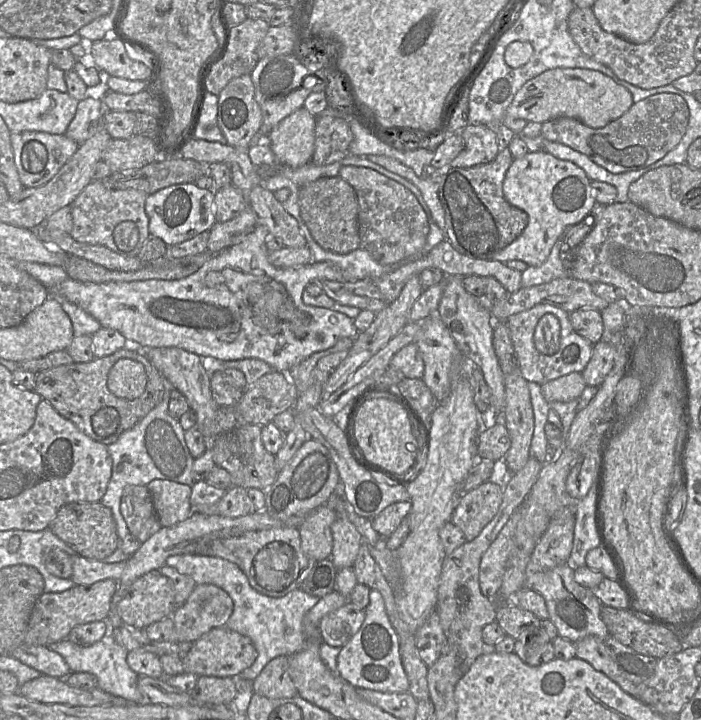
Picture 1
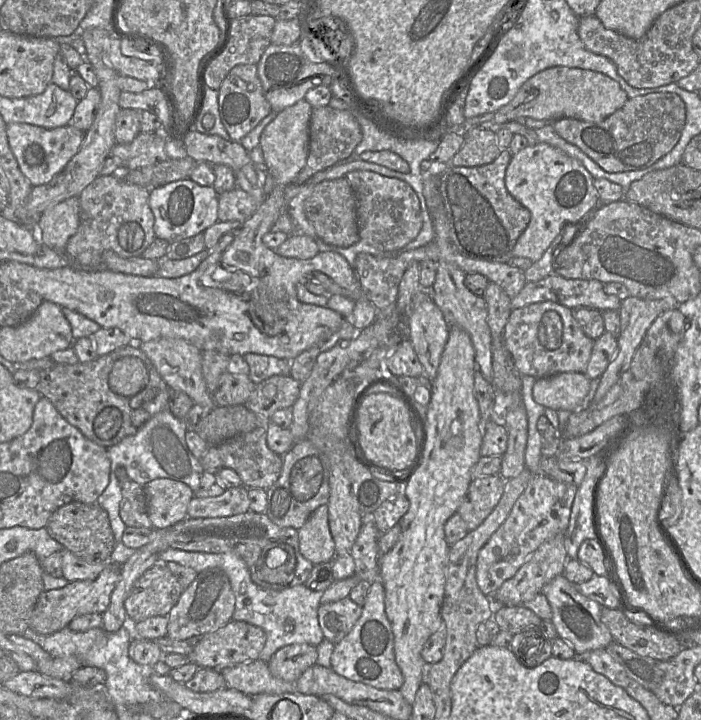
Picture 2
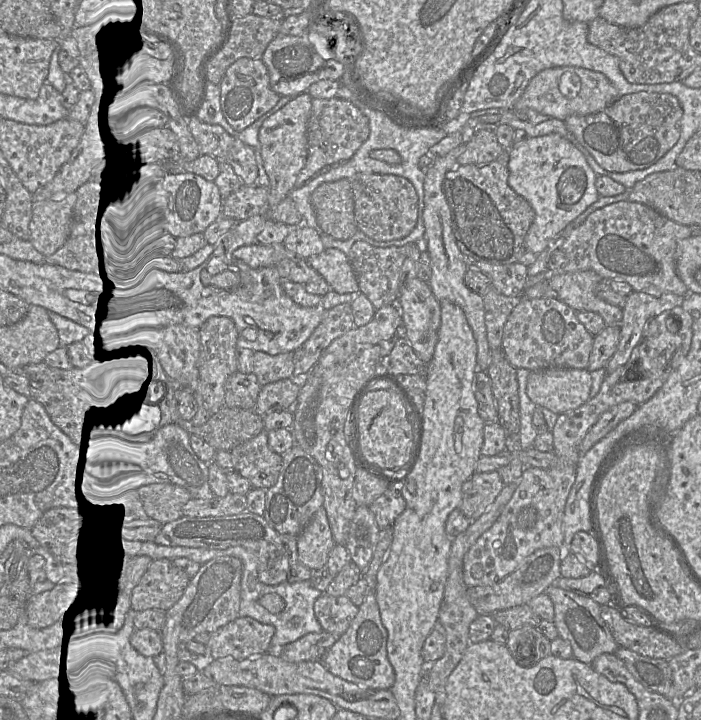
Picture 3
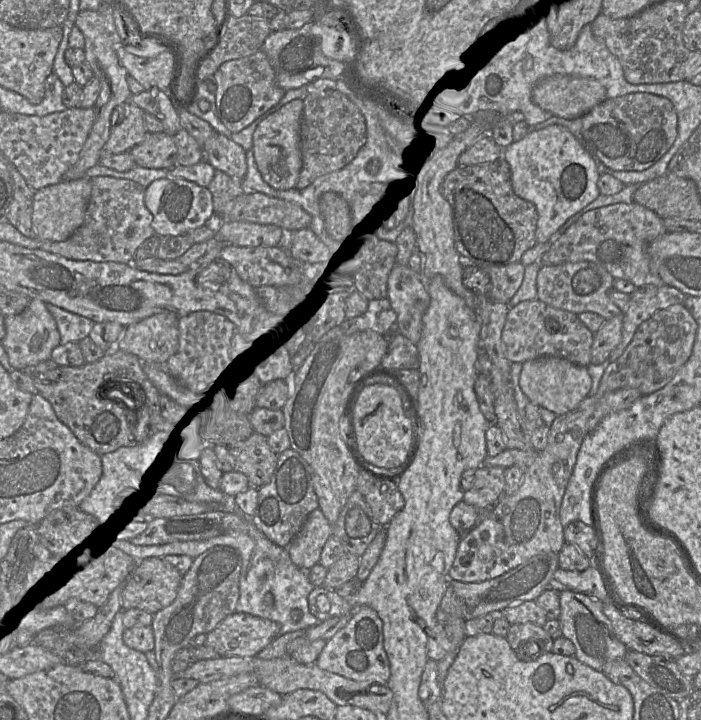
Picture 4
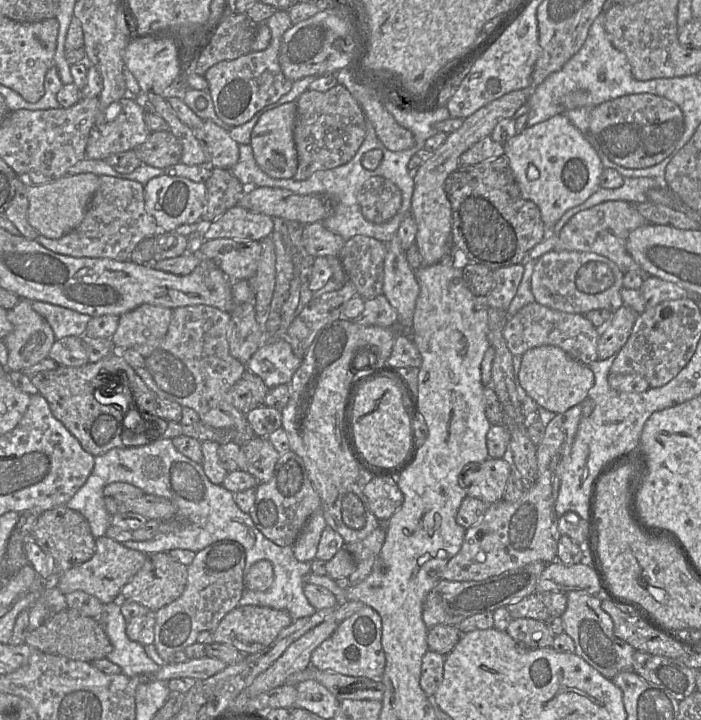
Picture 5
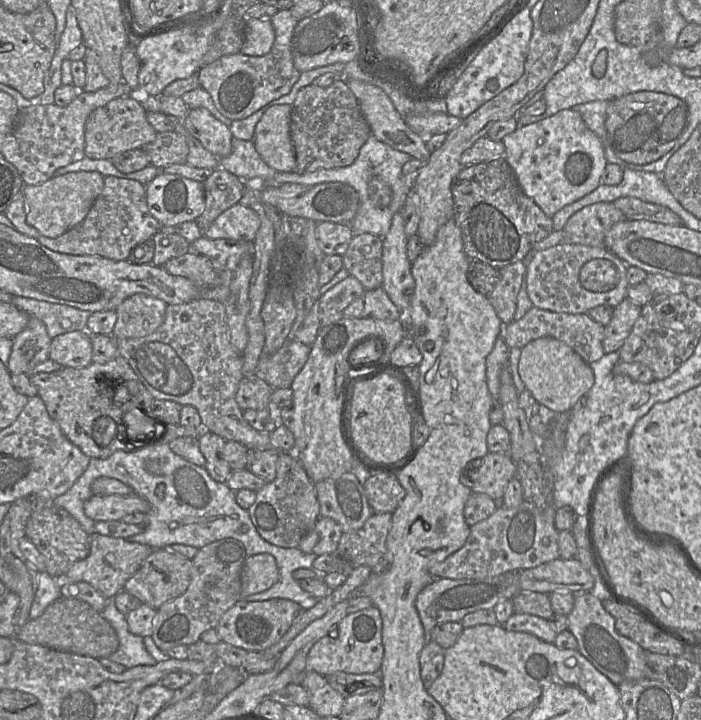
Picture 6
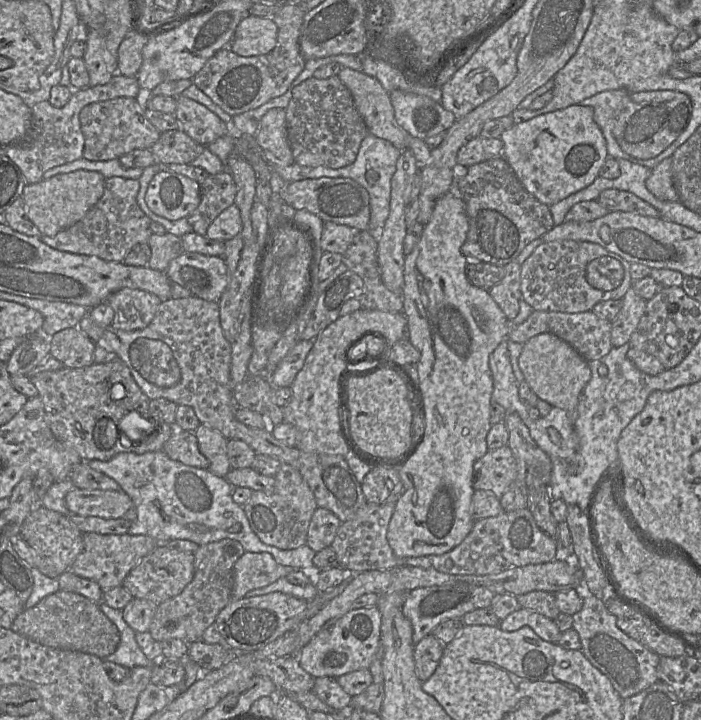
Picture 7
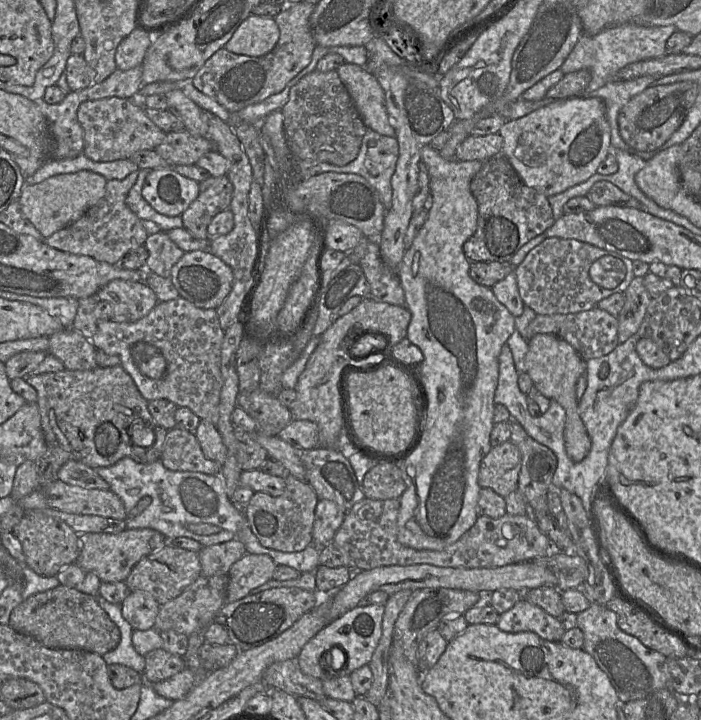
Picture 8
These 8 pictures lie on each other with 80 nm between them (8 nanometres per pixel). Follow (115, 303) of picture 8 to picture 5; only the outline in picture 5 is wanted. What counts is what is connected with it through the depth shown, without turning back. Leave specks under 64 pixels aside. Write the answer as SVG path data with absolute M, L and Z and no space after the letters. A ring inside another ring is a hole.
M143 304L119 316L112 341L117 351L124 351L163 338L169 328L173 309Z

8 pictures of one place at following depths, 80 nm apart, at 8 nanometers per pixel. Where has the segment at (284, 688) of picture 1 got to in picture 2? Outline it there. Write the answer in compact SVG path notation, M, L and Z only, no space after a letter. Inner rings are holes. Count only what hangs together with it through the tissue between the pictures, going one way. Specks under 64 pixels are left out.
M291 644L274 653L268 661L268 667L275 678L294 682L316 662L317 647L309 644Z

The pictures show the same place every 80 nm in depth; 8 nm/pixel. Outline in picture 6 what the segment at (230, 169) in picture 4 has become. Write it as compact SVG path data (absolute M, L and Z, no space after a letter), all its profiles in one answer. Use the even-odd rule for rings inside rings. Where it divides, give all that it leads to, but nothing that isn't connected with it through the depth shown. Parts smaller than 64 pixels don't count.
M190 108L183 124L188 132L217 158L230 155L233 139L230 129L206 108Z

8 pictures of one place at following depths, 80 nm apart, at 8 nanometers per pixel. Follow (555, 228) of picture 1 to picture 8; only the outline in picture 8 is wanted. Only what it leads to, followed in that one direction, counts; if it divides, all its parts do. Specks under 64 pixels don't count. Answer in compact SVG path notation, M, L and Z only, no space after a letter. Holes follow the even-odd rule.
M589 95L557 99L521 118L507 120L499 129L499 134L503 138L502 155L527 186L546 197L586 181L596 173L598 165L611 152L610 127L605 105L600 98Z

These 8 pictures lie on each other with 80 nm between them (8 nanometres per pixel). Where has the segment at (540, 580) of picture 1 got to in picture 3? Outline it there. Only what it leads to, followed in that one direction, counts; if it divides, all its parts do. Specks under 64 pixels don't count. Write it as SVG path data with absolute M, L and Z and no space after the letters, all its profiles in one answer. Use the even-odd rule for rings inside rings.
M551 585L545 591L554 605L554 623L559 636L567 640L573 650L573 658L591 664L595 658L604 653L613 653L619 645L614 640L606 622L601 617L601 605L587 596Z

